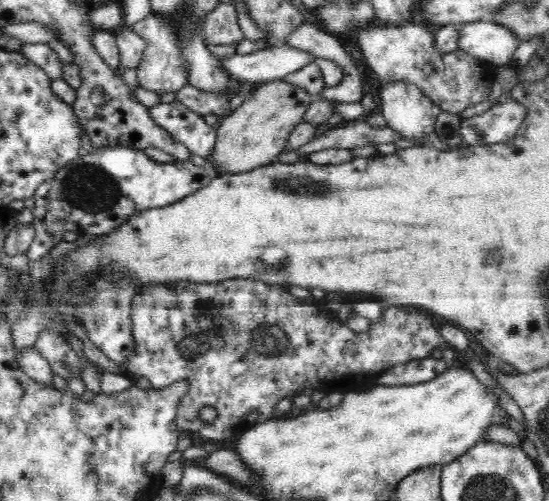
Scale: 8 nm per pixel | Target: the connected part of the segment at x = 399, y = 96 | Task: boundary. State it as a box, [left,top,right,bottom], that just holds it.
[381,81,442,140]

